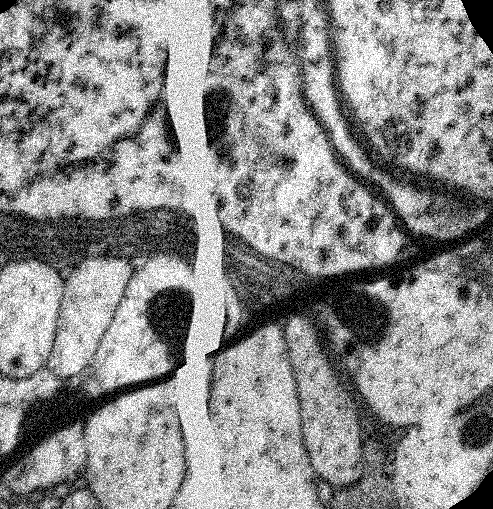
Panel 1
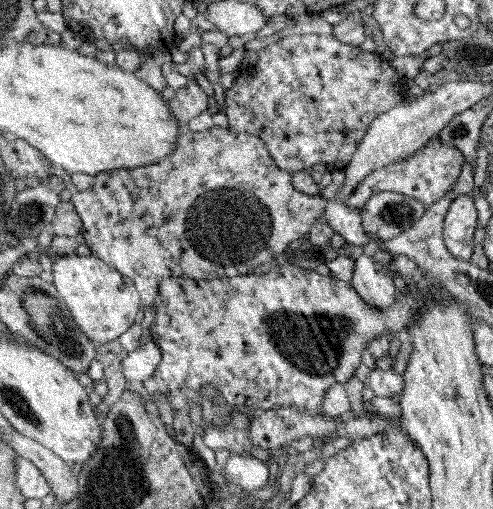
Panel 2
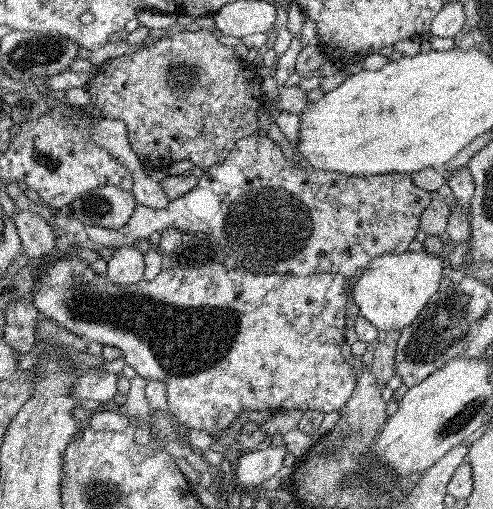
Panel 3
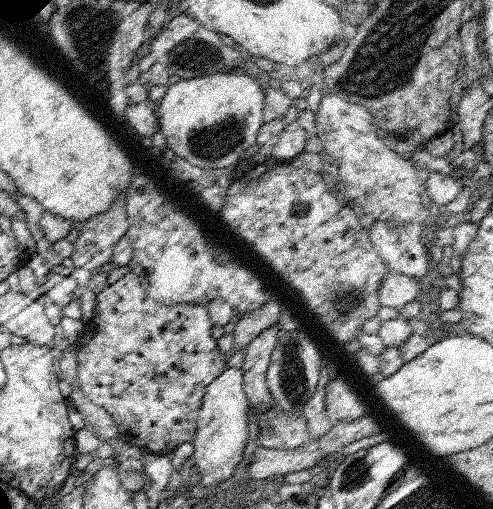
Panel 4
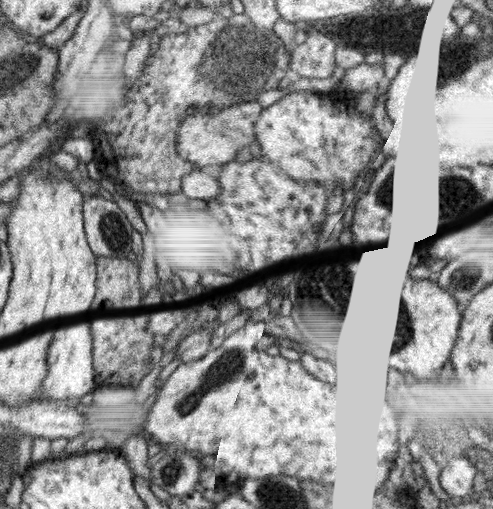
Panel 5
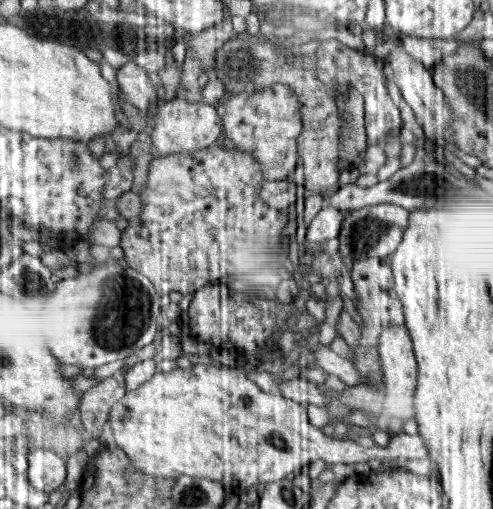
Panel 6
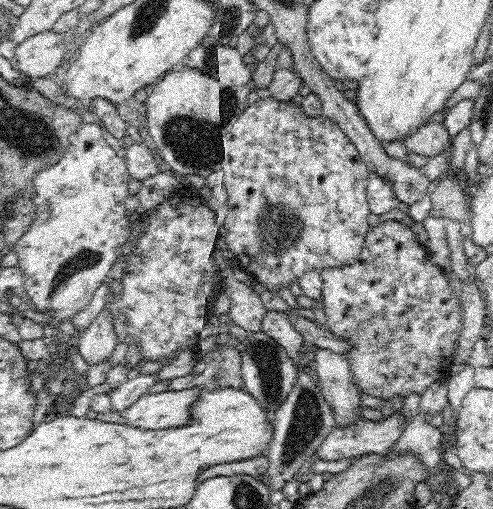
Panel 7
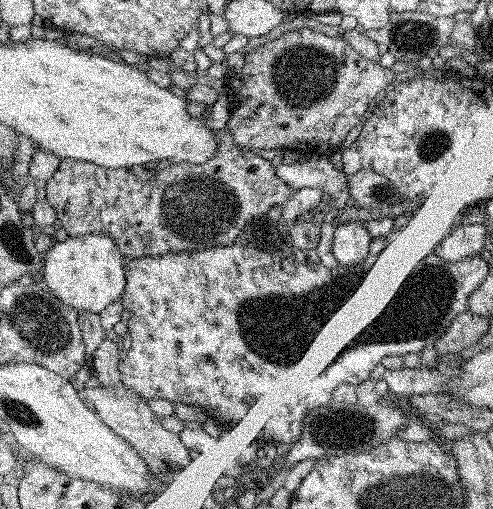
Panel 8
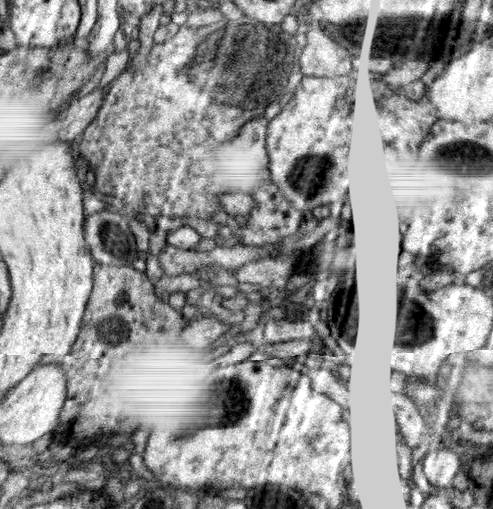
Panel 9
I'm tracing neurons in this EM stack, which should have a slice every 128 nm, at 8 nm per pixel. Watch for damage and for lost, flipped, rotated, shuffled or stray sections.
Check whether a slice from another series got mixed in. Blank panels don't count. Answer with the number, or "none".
1

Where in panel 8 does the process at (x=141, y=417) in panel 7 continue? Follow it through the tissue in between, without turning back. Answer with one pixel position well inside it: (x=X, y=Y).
(x=352, y=241)

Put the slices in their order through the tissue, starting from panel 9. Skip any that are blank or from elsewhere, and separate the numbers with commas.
9, 5, 6, 7, 4, 2, 3, 8

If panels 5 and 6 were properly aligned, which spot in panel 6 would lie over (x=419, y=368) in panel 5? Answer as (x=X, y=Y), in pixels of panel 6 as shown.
(x=81, y=366)

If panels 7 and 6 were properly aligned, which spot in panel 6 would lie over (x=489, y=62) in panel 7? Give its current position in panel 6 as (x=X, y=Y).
(x=57, y=24)

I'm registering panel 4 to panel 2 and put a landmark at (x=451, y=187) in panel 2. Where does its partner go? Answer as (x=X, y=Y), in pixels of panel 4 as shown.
(x=285, y=451)

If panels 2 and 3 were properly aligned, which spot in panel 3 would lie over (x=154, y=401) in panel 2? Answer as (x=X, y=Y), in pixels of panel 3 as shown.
(x=338, y=401)

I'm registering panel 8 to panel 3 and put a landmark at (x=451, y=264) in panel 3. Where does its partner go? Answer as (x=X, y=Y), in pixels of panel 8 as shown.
(x=34, y=258)

